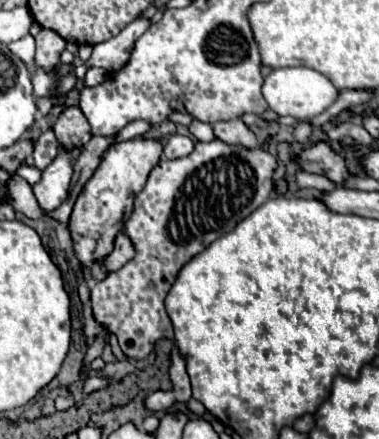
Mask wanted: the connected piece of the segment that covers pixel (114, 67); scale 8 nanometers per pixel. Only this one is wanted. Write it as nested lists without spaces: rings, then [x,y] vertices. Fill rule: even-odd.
[[[134,19],[128,27],[124,27],[116,37],[110,41],[102,41],[102,45],[96,45],[90,59],[86,61],[86,69],[98,67],[108,73],[114,73],[126,65],[130,59],[130,51],[136,43],[136,39],[150,27],[148,19]]]

